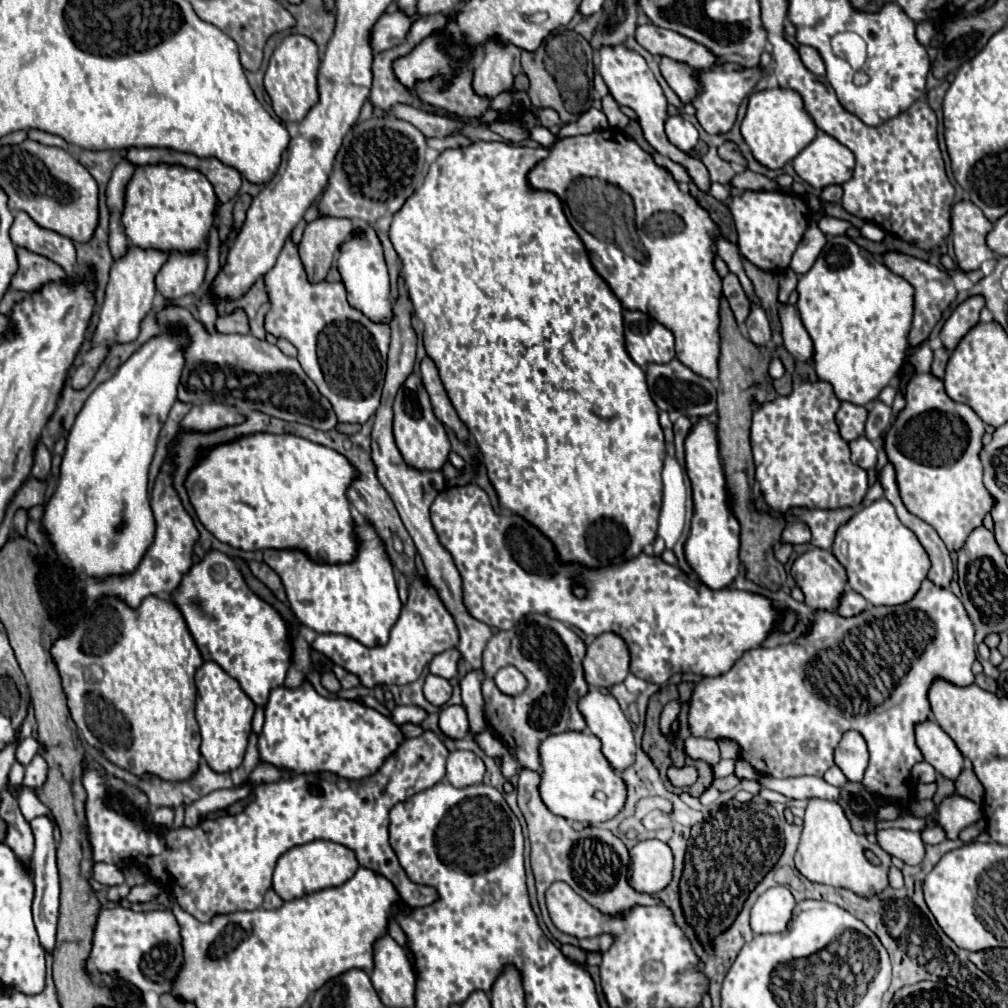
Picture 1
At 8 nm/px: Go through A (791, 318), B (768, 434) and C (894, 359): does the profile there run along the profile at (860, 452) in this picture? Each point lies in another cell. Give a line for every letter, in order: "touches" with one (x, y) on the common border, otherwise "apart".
A: apart
B: touches (851, 460)
C: apart

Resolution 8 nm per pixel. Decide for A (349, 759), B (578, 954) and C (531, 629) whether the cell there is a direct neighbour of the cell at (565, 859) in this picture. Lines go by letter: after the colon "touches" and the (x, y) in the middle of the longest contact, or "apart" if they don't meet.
A: apart
B: touches (576, 946)
C: touches (529, 769)

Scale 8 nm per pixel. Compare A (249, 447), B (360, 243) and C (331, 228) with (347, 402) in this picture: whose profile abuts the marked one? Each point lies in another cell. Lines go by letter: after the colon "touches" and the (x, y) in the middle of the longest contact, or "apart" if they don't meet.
A: apart
B: touches (357, 307)
C: touches (304, 268)

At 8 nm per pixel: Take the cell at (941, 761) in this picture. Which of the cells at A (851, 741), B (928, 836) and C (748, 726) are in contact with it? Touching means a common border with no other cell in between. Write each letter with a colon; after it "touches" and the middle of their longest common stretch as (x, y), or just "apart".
A: apart
B: apart
C: touches (915, 737)

